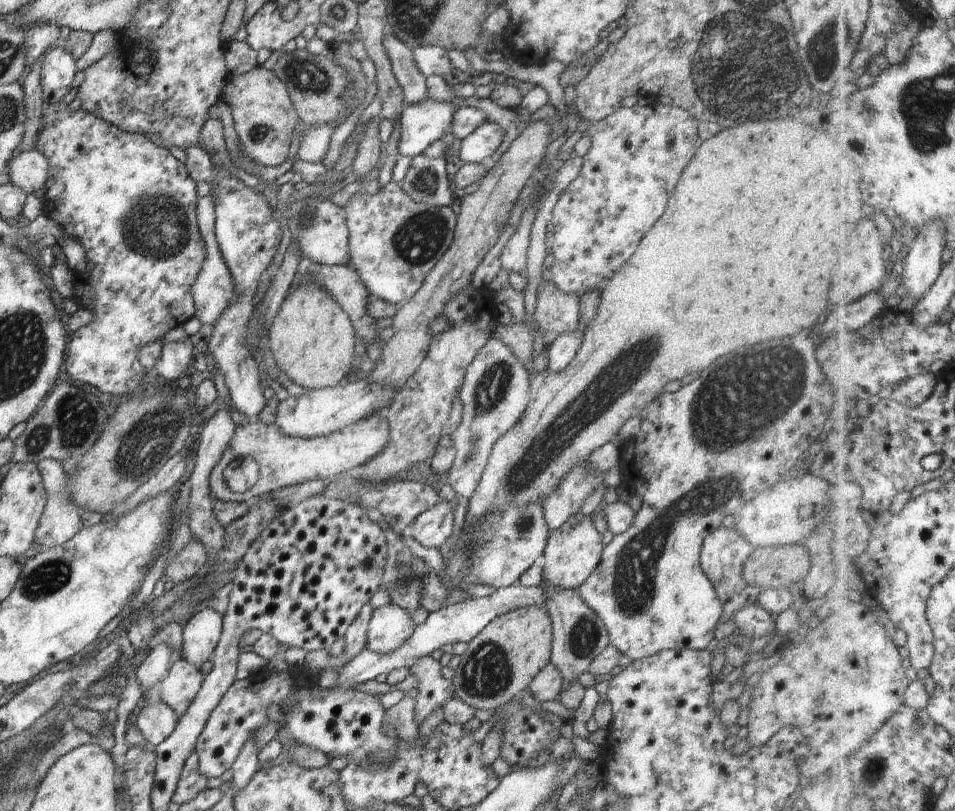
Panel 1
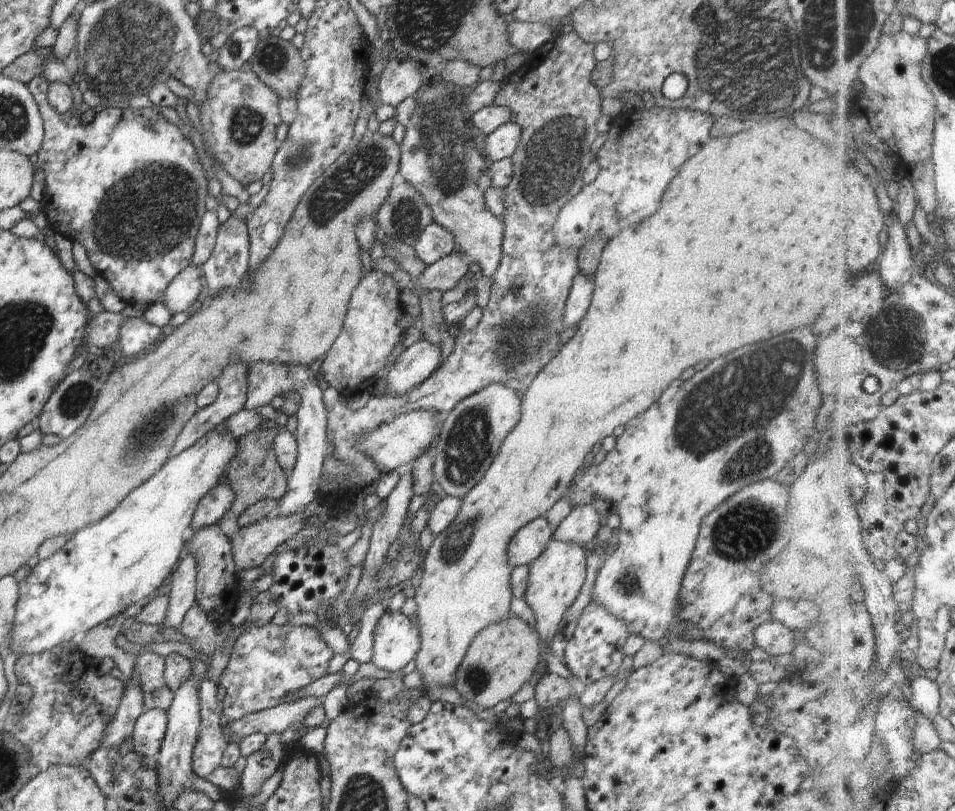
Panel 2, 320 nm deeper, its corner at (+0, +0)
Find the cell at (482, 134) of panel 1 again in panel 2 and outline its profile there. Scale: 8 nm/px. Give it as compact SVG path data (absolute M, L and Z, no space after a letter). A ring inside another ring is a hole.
M511 121L494 129L485 140L488 163L511 157L520 139L521 128Z

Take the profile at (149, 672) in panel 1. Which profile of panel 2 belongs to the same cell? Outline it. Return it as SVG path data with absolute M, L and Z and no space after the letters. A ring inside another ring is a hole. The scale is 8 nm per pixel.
M186 551L171 573L168 582L172 589L169 594L169 607L162 622L164 627L178 630L187 610L195 604L195 578L197 560Z

